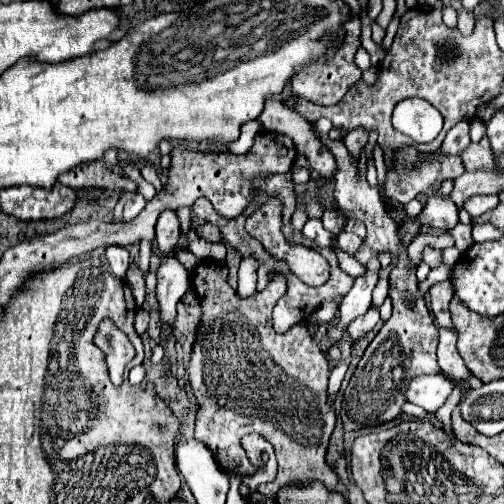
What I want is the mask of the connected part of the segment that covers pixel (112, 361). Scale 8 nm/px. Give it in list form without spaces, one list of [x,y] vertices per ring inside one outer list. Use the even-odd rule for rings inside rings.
[[[105,318],[99,324],[97,334],[93,338],[93,344],[97,344],[99,350],[105,356],[111,382],[115,386],[119,386],[123,382],[123,370],[125,370],[125,366],[135,356],[133,344],[129,342],[129,338],[121,330],[117,330],[117,326],[113,324],[113,320],[109,320],[109,318]]]

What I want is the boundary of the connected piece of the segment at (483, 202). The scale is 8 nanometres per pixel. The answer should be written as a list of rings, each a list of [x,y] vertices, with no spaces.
[[[471,196],[471,198],[463,204],[463,208],[465,208],[471,216],[481,216],[481,214],[493,210],[497,204],[499,204],[499,198],[497,198],[497,196]]]

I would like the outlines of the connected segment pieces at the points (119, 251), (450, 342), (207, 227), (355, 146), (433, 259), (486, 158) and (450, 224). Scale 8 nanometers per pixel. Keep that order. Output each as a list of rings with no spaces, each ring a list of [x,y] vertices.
[[[107,246],[107,260],[117,278],[125,278],[129,268],[129,252],[121,246]]]
[[[439,328],[439,348],[437,348],[437,358],[439,358],[439,364],[443,366],[443,372],[455,374],[457,378],[465,380],[465,378],[469,378],[471,374],[467,372],[467,366],[463,364],[461,356],[457,354],[455,342],[457,342],[457,334],[453,334],[451,330]]]
[[[201,224],[201,226],[197,226],[197,236],[207,240],[207,242],[223,242],[221,230],[215,224]]]
[[[357,128],[348,133],[344,138],[346,148],[355,158],[359,159],[361,149],[366,145],[369,138],[369,133],[363,128]]]
[[[425,248],[422,262],[428,264],[431,269],[438,267],[441,265],[441,250]]]
[[[483,136],[481,142],[469,144],[465,152],[461,152],[461,160],[465,164],[465,170],[477,170],[477,168],[493,168],[495,160],[491,154],[491,144],[489,138]]]
[[[431,196],[419,214],[419,220],[437,232],[451,230],[459,222],[459,208],[449,196]]]

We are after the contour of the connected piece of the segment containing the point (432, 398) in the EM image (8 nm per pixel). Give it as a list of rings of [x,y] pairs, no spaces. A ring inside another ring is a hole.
[[[433,374],[433,376],[415,376],[409,382],[409,388],[405,392],[407,402],[421,406],[425,412],[433,414],[443,406],[447,400],[449,392],[453,390],[453,382],[447,380],[443,374]]]

